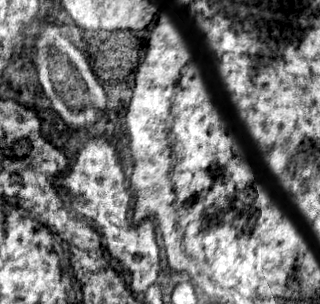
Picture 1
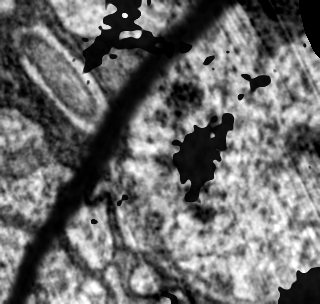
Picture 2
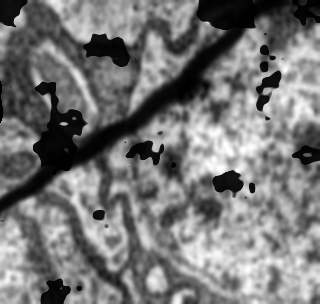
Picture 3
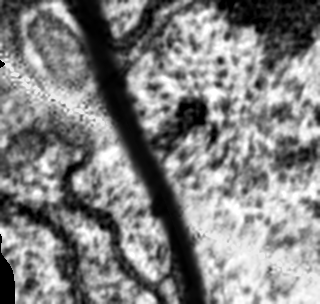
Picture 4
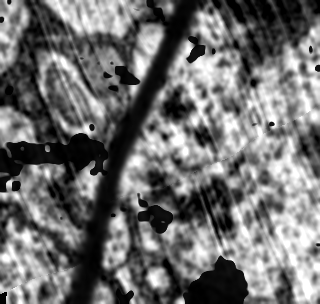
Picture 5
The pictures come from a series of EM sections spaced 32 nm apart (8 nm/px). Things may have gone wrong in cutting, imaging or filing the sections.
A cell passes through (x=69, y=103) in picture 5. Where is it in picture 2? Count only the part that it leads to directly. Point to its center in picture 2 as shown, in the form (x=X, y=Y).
(x=64, y=77)

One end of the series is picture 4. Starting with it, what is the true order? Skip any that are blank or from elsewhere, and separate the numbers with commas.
4, 2, 3, 1, 5

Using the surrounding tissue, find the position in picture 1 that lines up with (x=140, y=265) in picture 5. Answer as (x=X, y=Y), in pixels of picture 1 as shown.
(x=168, y=283)

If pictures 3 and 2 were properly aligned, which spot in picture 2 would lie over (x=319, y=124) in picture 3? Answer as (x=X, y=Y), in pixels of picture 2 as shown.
(x=312, y=127)

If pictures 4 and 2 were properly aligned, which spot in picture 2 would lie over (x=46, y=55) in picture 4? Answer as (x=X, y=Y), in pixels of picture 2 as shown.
(x=44, y=76)

